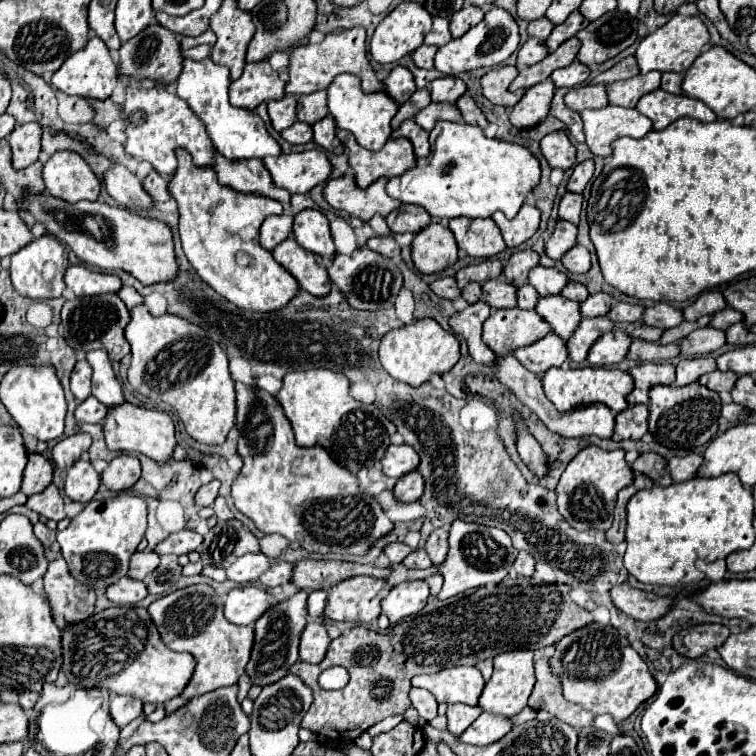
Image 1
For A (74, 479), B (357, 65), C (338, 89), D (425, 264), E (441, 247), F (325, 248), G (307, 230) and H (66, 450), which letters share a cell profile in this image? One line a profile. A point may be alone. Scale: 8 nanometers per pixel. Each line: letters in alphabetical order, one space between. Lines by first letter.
A
B
C
D E
F G
H

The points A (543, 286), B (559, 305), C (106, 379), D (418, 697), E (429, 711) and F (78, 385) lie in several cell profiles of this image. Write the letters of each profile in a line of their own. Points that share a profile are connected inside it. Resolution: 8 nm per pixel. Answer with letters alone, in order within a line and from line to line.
A
B
C
D E
F

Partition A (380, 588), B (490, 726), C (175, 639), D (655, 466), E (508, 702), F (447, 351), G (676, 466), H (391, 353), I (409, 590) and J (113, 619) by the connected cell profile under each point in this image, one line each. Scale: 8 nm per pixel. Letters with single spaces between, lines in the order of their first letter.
A
B
C
D
E
F H
G
I
J

